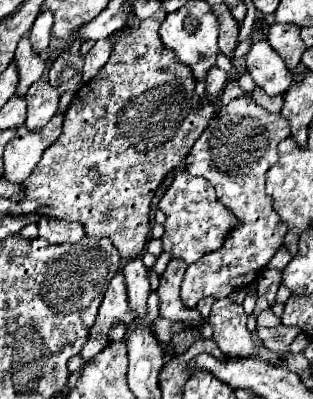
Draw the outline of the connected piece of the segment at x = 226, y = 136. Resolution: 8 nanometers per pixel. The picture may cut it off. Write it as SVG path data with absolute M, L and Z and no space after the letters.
M240 96L218 110L216 120L208 124L186 156L186 170L192 176L206 178L216 188L218 200L240 220L240 226L226 238L218 252L188 266L180 296L188 300L190 308L204 296L226 298L232 290L250 286L282 246L286 228L272 208L272 198L264 190L264 178L278 160L276 146L288 136L288 124L280 114L270 114L250 98Z

